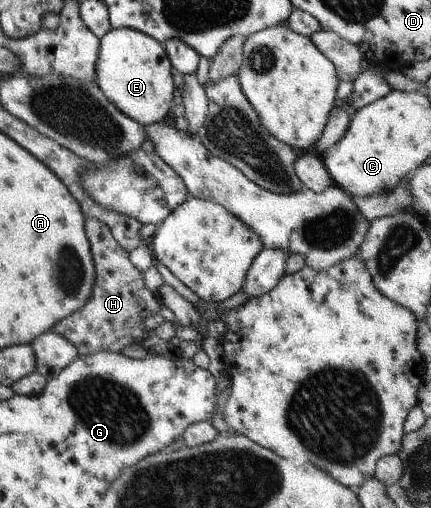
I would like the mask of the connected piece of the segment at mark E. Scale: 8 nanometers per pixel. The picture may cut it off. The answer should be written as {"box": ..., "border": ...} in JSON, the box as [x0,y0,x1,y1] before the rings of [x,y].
{"box":[95,29,173,125],"border":[[[110,29],[99,38],[95,83],[118,111],[141,125],[161,121],[172,109],[173,70],[164,46],[134,29]]]}

